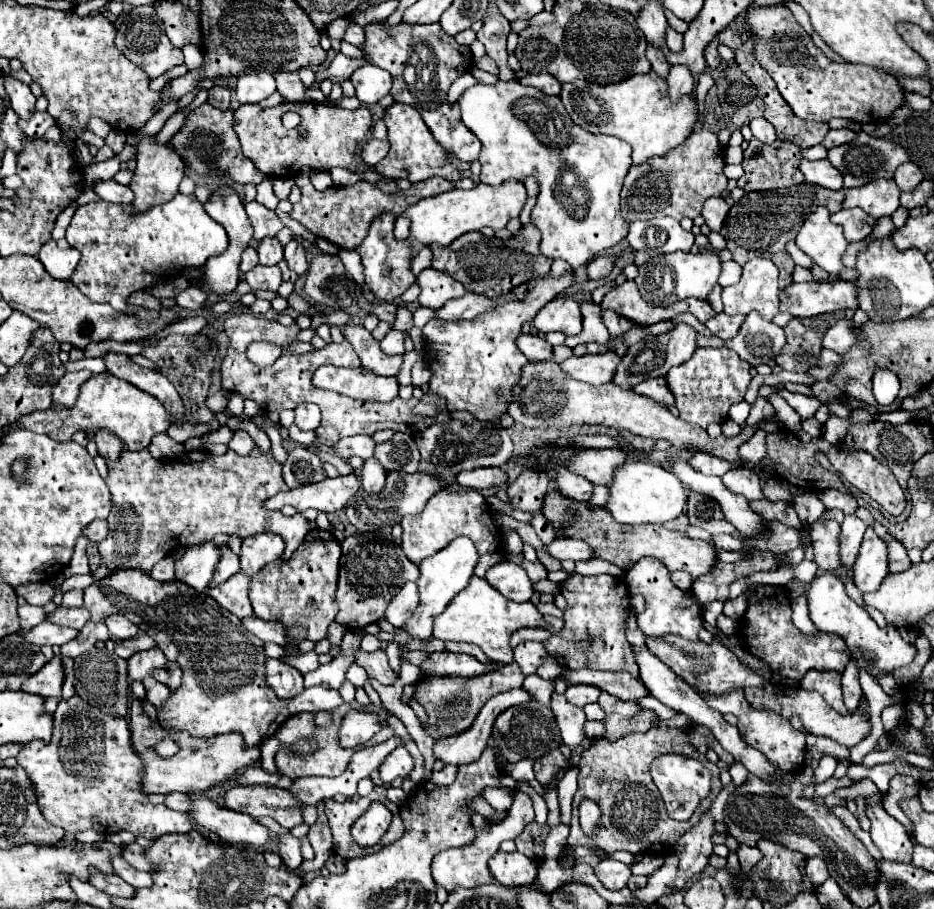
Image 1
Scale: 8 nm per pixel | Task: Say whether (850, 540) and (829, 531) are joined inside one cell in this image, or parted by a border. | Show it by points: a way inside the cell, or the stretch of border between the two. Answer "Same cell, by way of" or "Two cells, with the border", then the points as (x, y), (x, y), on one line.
Two cells, with the border (840, 523), (841, 534), (839, 536), (839, 543), (840, 559), (842, 566)

